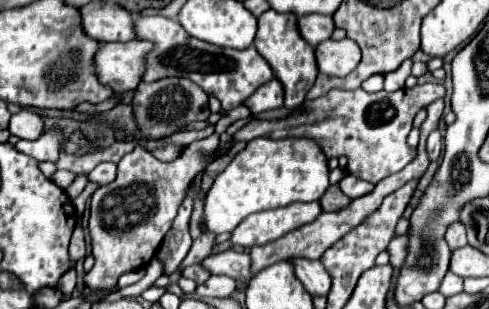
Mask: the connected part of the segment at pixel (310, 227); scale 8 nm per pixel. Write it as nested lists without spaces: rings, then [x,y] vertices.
[[[435,100],[435,102],[427,108],[427,120],[425,120],[423,126],[420,127],[417,156],[415,156],[403,170],[399,170],[399,172],[395,172],[395,174],[383,178],[383,182],[379,182],[379,184],[373,188],[373,192],[369,192],[369,194],[365,194],[365,196],[353,200],[345,210],[341,210],[341,212],[321,212],[315,222],[309,222],[309,224],[305,224],[305,226],[301,226],[301,228],[297,228],[297,230],[291,230],[289,234],[285,234],[283,238],[275,240],[275,242],[271,242],[271,244],[263,244],[263,246],[251,248],[251,252],[249,252],[249,254],[251,254],[251,272],[259,272],[259,270],[263,270],[263,268],[267,268],[267,266],[271,266],[271,264],[275,264],[275,262],[287,260],[287,258],[311,258],[311,260],[319,260],[321,254],[323,254],[329,246],[333,246],[339,238],[343,238],[343,234],[347,234],[351,228],[355,228],[365,216],[369,216],[373,210],[377,210],[387,194],[395,192],[397,188],[401,188],[403,184],[407,184],[411,178],[421,178],[423,172],[425,172],[427,166],[429,166],[429,158],[427,158],[427,152],[425,152],[425,140],[427,140],[433,130],[437,130],[439,120],[441,120],[443,116],[444,106],[444,100]]]

